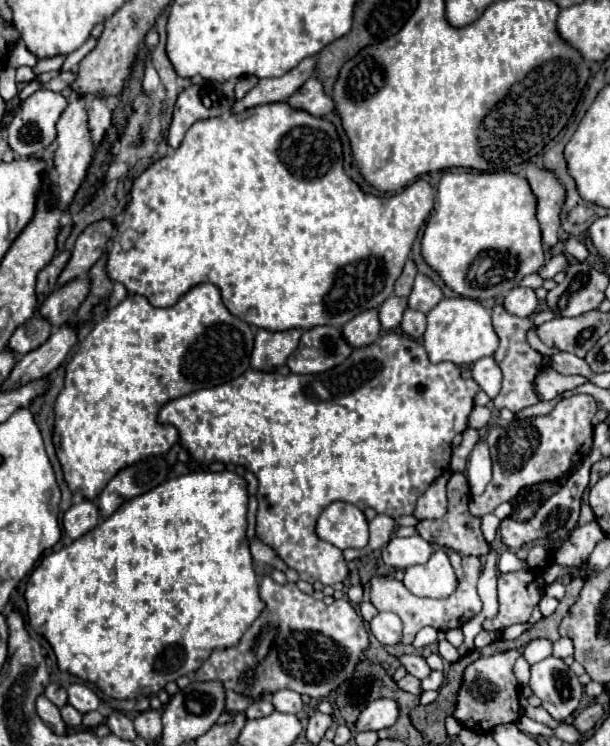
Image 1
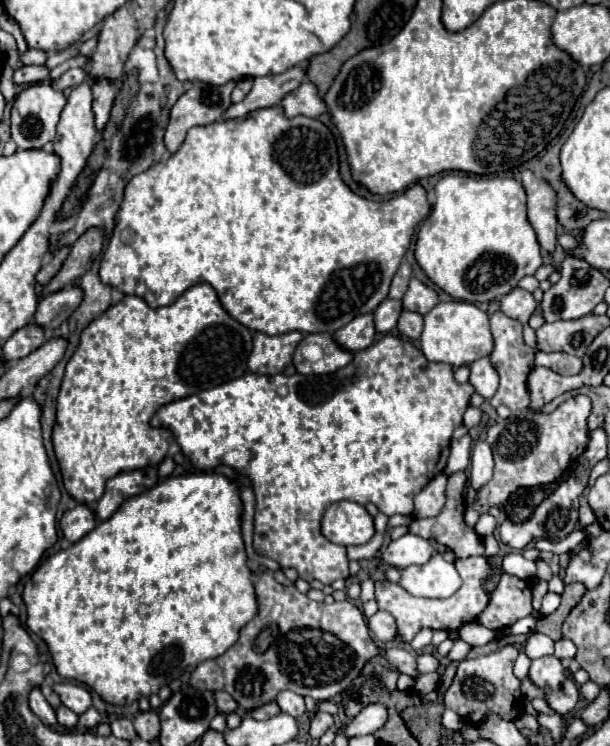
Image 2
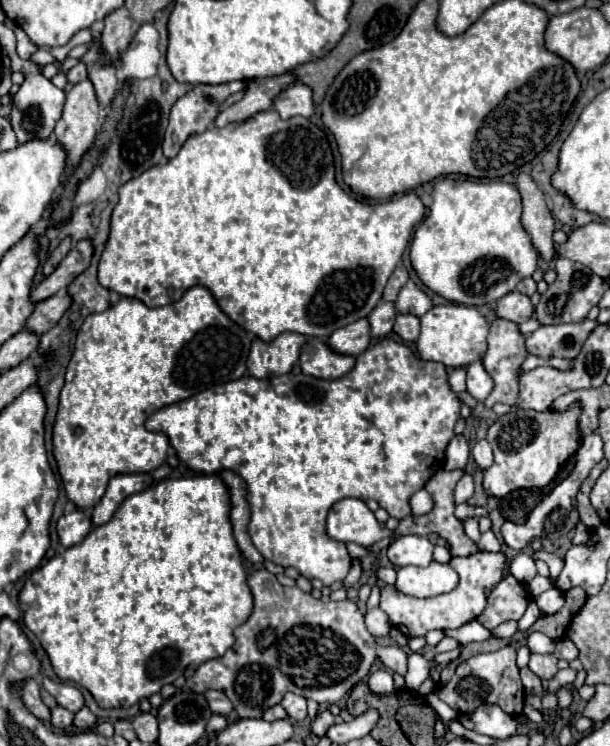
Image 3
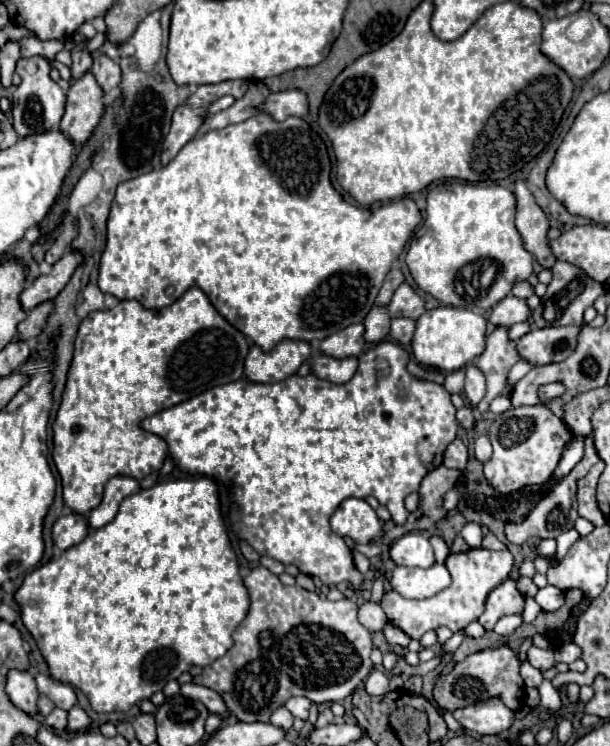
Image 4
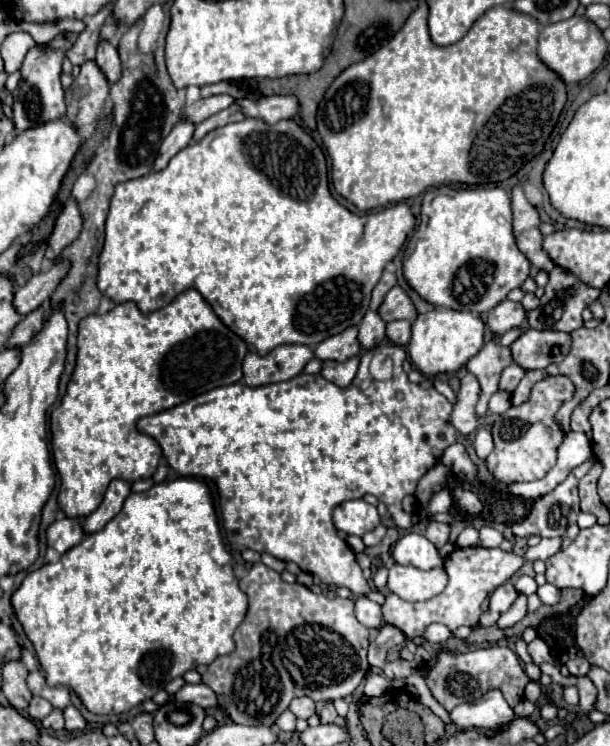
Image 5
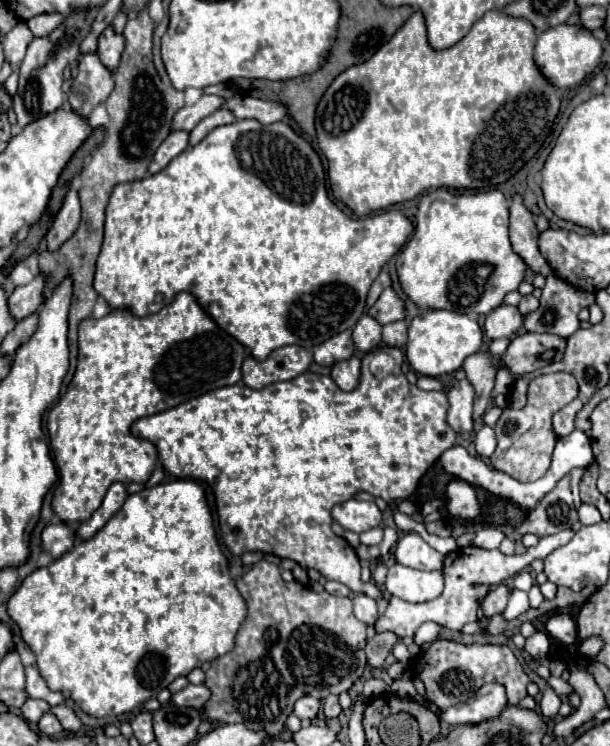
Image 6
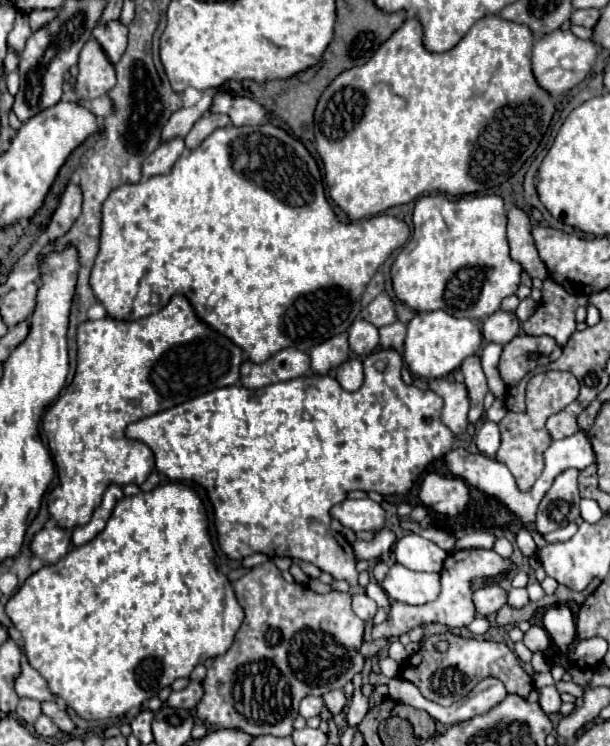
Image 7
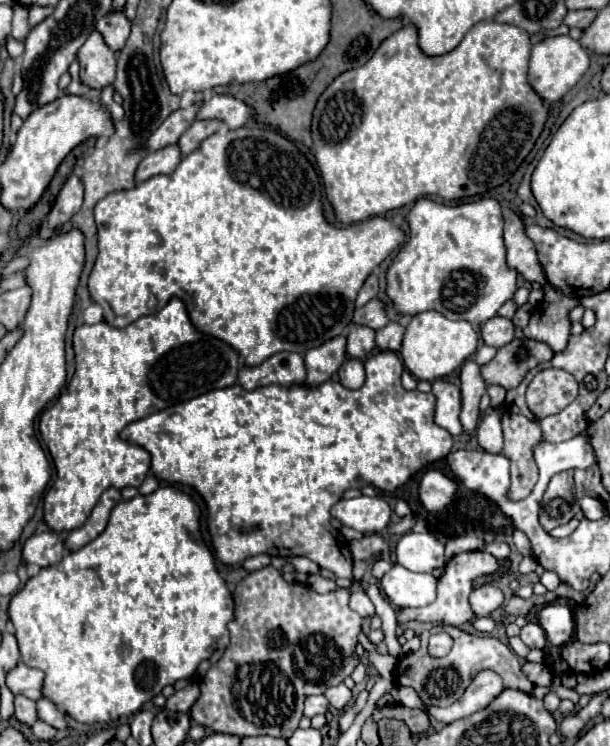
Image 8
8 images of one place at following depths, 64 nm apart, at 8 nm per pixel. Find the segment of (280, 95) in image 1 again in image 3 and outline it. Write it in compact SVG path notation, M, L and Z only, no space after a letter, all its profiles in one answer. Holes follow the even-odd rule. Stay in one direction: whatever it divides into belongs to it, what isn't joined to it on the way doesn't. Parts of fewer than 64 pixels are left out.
M282 74L282 76L274 76L274 78L260 78L260 80L252 80L248 84L248 90L244 94L244 98L236 104L232 104L230 108L222 110L216 120L214 126L224 128L230 122L244 122L250 116L270 110L272 108L272 98L282 92L284 88L288 88L294 82L294 76L290 74Z

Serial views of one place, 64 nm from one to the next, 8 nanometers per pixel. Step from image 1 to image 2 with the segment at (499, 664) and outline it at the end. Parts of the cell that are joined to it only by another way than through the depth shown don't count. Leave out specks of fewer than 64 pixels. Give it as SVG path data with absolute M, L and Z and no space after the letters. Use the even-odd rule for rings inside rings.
M504 646L502 650L486 656L462 660L450 688L444 694L444 704L454 712L458 712L468 724L478 724L486 716L486 712L496 712L506 720L516 720L524 712L524 696L520 690L520 680L512 672L516 656L518 650L514 646Z

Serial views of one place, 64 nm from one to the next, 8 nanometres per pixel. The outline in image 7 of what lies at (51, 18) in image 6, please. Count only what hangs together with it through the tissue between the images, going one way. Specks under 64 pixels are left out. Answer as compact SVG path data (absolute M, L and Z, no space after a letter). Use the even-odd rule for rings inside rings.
M32 10L28 16L30 16L30 28L38 30L56 16L56 10Z

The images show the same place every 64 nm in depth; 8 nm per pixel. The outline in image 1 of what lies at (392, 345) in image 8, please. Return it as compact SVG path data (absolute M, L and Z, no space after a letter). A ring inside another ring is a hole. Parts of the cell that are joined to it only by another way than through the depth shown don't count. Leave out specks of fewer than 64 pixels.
M406 310L404 318L400 322L400 328L414 340L420 340L424 330L426 330L426 314L416 312L416 310Z

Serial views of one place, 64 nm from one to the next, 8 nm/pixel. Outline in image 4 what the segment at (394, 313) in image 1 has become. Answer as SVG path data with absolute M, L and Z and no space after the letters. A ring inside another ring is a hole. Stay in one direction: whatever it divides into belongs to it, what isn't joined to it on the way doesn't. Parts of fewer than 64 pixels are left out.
M372 308L364 318L364 340L368 344L378 344L388 338L390 316L386 308Z

